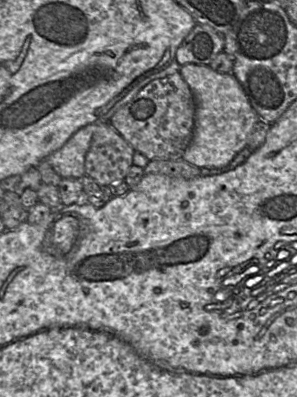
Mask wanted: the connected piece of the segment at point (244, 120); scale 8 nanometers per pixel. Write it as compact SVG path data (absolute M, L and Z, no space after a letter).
M186 64L179 73L195 98L192 140L182 159L199 168L222 168L247 146L254 125L260 120L239 81L233 74L222 74L210 66Z

